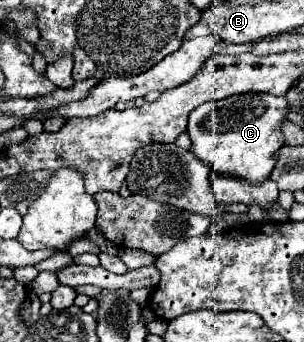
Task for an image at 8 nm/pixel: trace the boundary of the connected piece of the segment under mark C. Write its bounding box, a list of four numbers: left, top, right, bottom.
[187,93,287,185]

